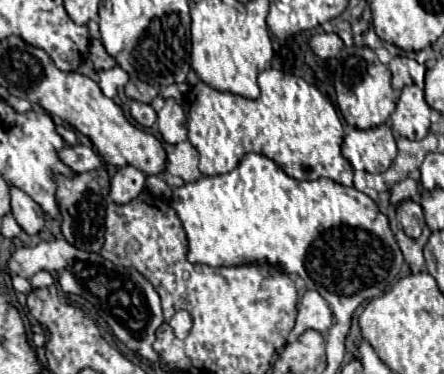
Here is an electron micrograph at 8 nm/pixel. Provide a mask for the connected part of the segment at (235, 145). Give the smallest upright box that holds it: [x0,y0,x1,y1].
[187,69,353,187]

